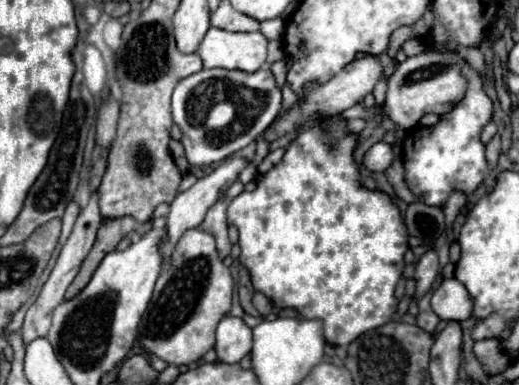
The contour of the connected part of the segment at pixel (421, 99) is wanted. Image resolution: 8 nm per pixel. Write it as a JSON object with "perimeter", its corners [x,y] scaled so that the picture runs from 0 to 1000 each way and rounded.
{"perimeter":[[[819,127],[807,143],[784,148],[761,190],[746,210],[746,247],[742,247],[742,299],[769,330],[800,330],[803,314],[819,294],[842,294],[854,299],[869,288],[884,257],[892,257],[900,231],[900,205],[888,195],[888,164],[892,153],[877,138],[842,138],[834,127]]]}

